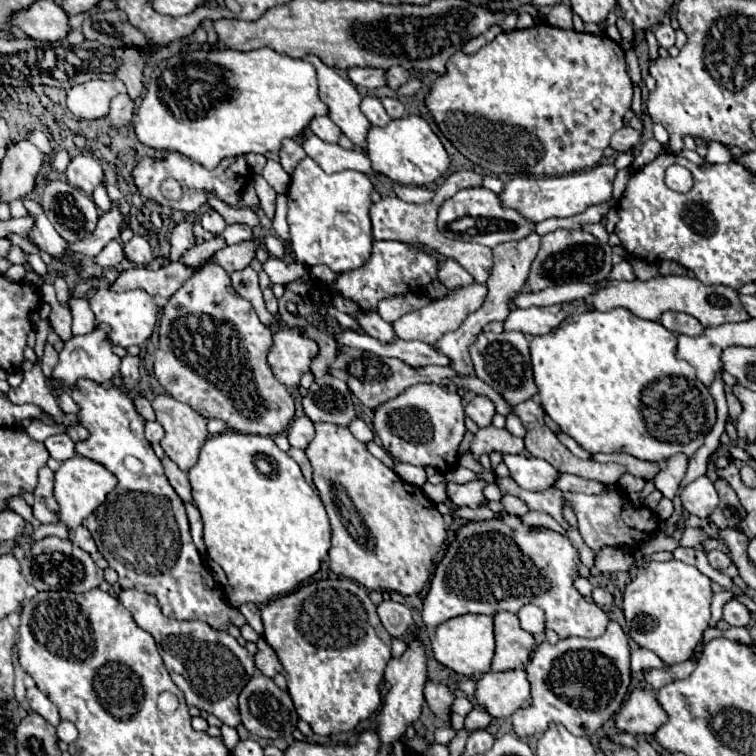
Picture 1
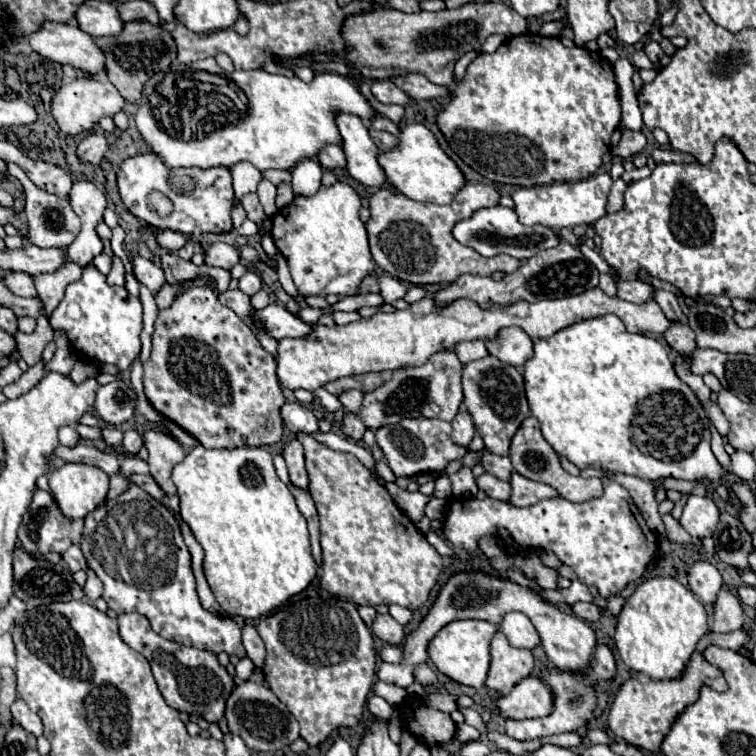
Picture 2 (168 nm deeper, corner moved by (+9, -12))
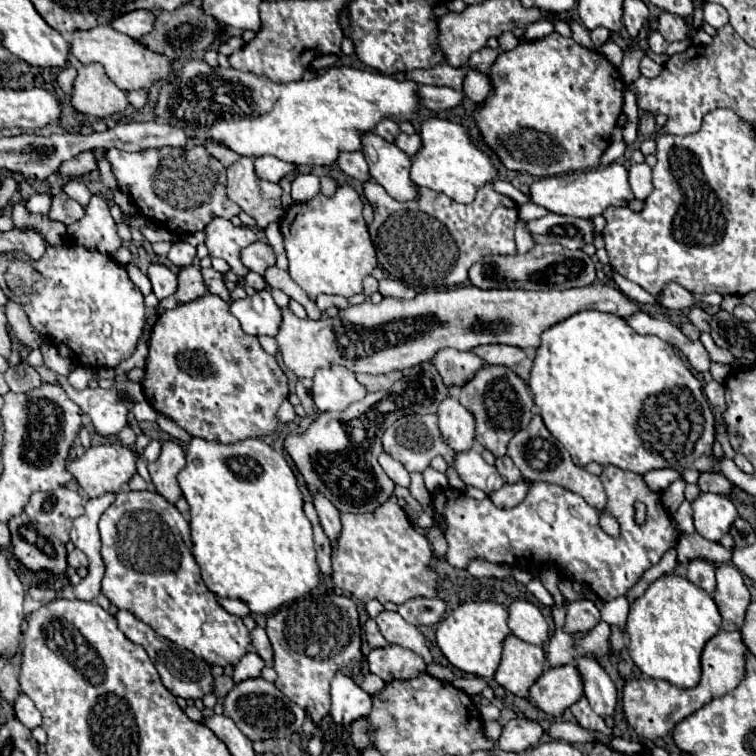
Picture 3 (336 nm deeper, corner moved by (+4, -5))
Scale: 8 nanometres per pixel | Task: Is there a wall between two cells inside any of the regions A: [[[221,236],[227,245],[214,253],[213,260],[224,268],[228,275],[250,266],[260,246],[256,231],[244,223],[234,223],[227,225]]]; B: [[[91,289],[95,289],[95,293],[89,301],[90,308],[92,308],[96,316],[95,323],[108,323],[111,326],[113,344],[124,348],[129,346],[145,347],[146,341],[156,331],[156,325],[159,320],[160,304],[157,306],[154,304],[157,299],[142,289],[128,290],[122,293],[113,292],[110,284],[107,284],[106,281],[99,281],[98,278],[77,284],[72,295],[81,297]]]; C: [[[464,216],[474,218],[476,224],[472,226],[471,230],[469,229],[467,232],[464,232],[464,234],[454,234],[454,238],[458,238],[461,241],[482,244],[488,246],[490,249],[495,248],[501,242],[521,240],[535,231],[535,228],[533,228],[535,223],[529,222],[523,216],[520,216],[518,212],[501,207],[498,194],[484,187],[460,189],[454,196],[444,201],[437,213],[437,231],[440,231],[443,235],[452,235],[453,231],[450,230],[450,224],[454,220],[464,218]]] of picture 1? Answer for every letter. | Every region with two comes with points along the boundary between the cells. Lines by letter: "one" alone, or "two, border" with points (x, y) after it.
A: two, border (256, 236), (241, 240), (227, 245)
B: one
C: one

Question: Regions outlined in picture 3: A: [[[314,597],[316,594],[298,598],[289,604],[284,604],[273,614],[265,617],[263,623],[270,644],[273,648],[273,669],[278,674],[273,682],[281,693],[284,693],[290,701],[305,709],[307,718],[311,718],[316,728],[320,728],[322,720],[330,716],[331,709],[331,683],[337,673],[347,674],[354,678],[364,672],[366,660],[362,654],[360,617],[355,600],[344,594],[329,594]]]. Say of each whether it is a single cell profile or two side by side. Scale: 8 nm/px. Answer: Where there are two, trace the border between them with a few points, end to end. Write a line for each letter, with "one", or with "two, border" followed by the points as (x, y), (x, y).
A: one

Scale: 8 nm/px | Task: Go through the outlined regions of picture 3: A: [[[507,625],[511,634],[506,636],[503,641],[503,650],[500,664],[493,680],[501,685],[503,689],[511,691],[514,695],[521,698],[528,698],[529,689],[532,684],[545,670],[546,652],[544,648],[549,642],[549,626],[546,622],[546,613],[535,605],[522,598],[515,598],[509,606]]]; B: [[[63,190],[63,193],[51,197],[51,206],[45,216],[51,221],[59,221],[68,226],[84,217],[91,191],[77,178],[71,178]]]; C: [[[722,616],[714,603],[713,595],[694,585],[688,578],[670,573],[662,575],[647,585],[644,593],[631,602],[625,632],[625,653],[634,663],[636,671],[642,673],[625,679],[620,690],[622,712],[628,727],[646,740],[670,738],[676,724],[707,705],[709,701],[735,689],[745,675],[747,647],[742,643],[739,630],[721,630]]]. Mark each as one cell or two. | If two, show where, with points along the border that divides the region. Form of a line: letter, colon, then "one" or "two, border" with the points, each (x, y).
A: two, border (511, 634), (515, 634), (521, 640), (544, 647)
B: two, border (63, 193), (65, 192), (75, 198), (84, 208)
C: two, border (720, 630), (701, 650), (700, 676), (693, 686), (683, 688), (663, 678), (641, 676)

